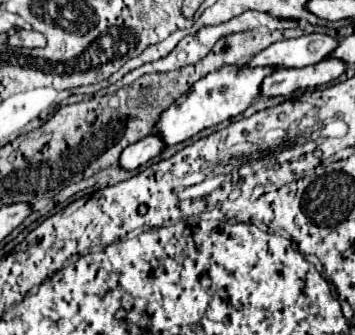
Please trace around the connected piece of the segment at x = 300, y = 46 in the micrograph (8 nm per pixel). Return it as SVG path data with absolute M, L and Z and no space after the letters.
M322 33L302 35L296 39L286 39L272 43L258 55L254 55L248 65L276 65L276 67L306 67L320 63L332 55L332 51L338 47L338 39Z

